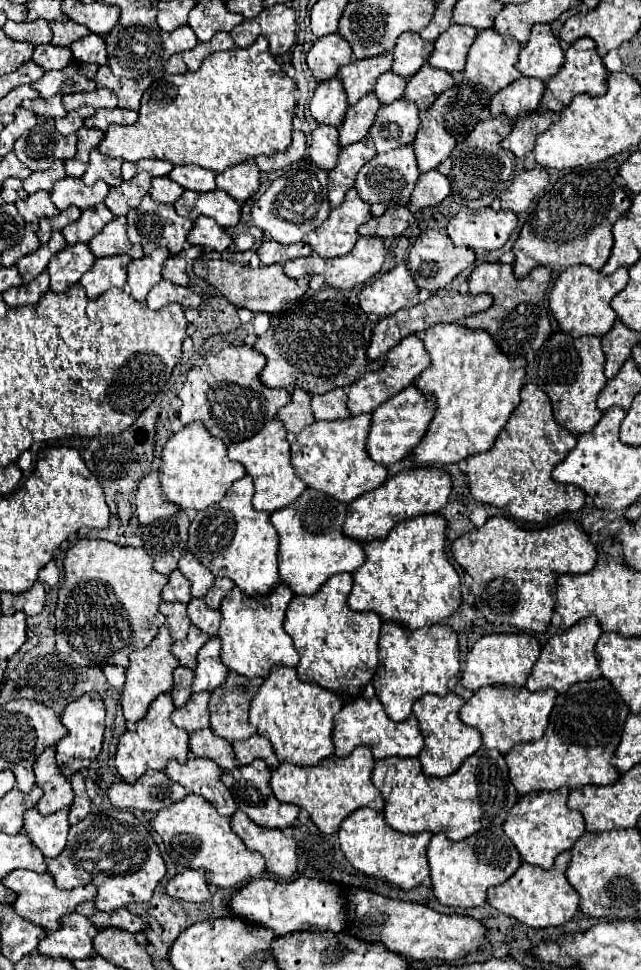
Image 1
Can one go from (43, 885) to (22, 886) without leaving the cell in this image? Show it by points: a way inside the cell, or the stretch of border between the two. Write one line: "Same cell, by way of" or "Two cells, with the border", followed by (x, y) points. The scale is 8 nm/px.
Same cell, by way of (33, 887)

